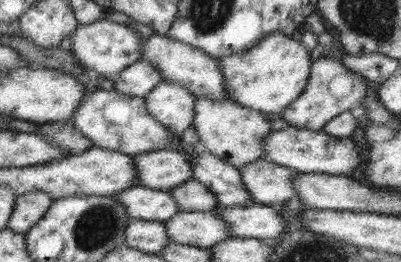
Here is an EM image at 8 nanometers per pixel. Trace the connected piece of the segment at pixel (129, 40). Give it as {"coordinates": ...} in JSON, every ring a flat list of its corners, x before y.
{"coordinates":[[102,19,91,24,77,24,72,33,72,41,68,41,67,46,76,56,78,64,98,72,100,76,112,79,125,67,142,60,144,43,143,37,138,35,136,29,113,20]]}

